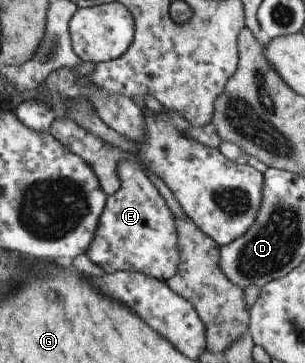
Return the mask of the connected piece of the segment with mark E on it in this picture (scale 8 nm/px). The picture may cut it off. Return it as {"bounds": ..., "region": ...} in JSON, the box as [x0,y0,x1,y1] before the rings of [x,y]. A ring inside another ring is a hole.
{"bounds":[85,162,180,282],"region":[[[119,162],[118,176],[120,188],[106,199],[98,230],[85,254],[106,273],[119,270],[143,272],[166,282],[176,274],[180,262],[176,219],[161,193],[137,163]]]}

